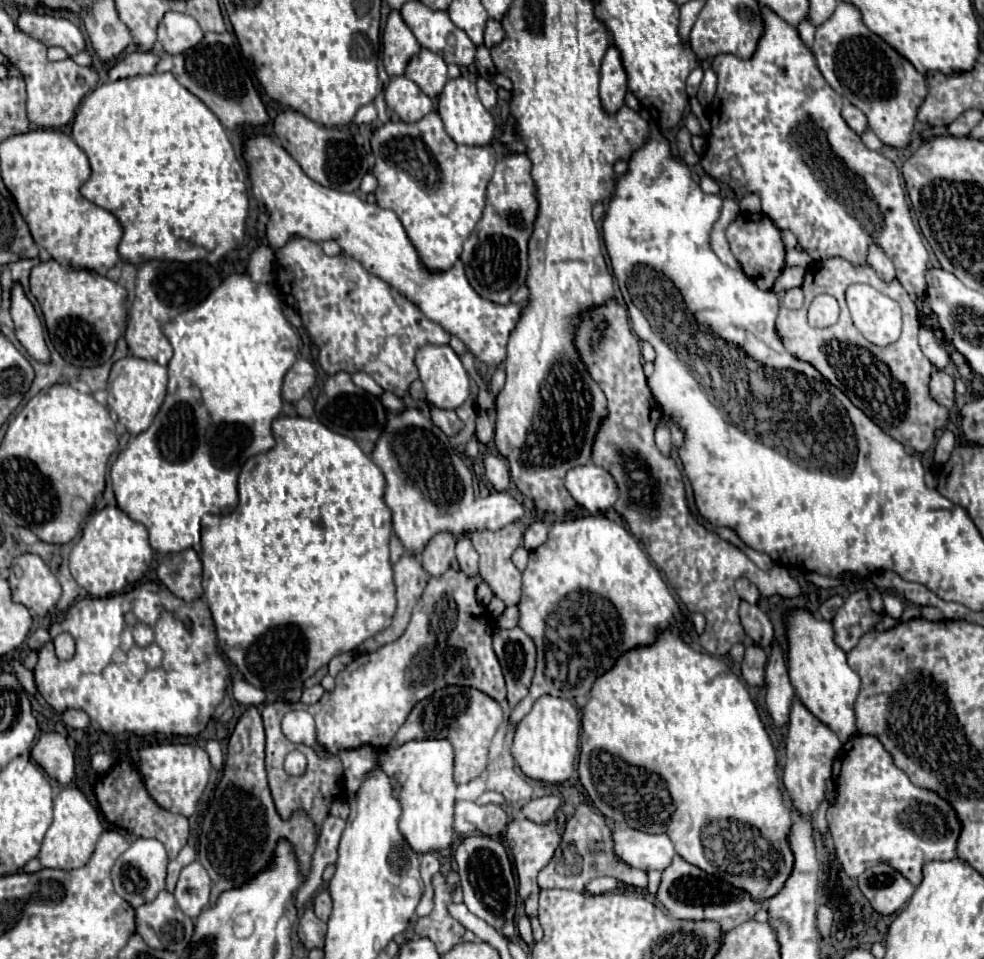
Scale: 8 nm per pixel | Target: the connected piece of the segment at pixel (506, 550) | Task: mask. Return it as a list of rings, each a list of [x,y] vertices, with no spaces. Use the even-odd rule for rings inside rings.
[[[508,525],[500,531],[482,531],[472,535],[472,545],[480,555],[480,577],[490,585],[492,593],[504,601],[506,607],[518,605],[522,595],[522,573],[512,563],[512,553],[522,543],[522,529],[518,525]]]

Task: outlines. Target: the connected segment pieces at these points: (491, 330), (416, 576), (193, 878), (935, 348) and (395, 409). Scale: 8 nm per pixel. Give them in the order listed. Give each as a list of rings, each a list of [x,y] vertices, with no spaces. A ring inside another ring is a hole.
[[[258,135],[244,141],[244,157],[250,167],[254,197],[270,211],[266,239],[270,233],[270,249],[278,251],[290,237],[304,237],[316,243],[336,239],[342,251],[360,261],[368,273],[386,281],[392,289],[406,295],[430,321],[442,325],[456,335],[468,351],[482,363],[500,367],[506,359],[506,343],[514,331],[526,303],[498,305],[480,297],[466,279],[462,261],[448,271],[430,271],[420,261],[418,251],[408,239],[398,215],[376,203],[366,203],[354,193],[328,189],[312,181],[300,165],[270,137]]]
[[[404,553],[400,557],[400,561],[394,565],[394,585],[396,585],[396,613],[392,619],[392,625],[388,629],[384,629],[382,633],[378,633],[376,637],[372,637],[370,641],[364,643],[364,651],[376,651],[386,643],[396,641],[396,637],[400,637],[400,633],[404,633],[408,621],[410,621],[410,613],[414,609],[414,605],[418,603],[426,583],[428,583],[428,573],[424,573],[418,557]]]
[[[198,861],[186,865],[180,873],[174,891],[174,899],[182,909],[182,913],[188,915],[190,919],[196,919],[200,911],[208,905],[208,897],[210,897],[210,877],[206,869]]]
[[[920,329],[920,349],[930,359],[930,363],[938,369],[944,369],[948,363],[952,363],[948,353],[944,353],[944,349],[936,343],[932,333],[928,333],[926,329]]]
[[[390,391],[382,393],[382,395],[380,395],[380,401],[382,401],[382,405],[384,405],[386,409],[390,409],[390,413],[400,413],[400,411],[404,411],[402,397],[398,397],[398,395],[390,393]]]

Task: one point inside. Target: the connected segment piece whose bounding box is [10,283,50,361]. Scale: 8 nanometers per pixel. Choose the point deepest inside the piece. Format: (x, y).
(28, 328)

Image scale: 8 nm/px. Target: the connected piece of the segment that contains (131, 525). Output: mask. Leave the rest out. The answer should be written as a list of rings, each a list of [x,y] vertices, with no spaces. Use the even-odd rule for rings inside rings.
[[[104,507],[100,513],[94,513],[82,529],[80,541],[70,553],[70,573],[92,597],[106,597],[132,587],[142,579],[150,563],[152,547],[148,543],[146,527],[132,521],[118,507]]]

